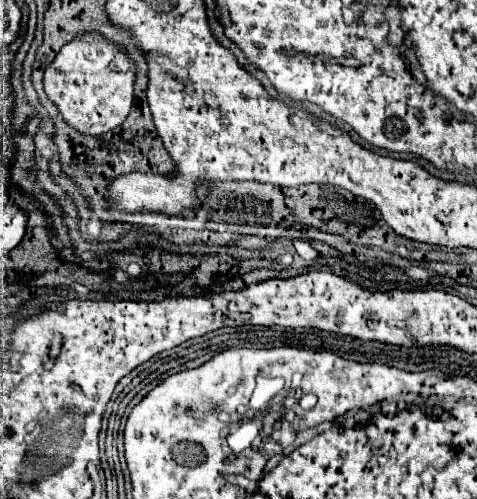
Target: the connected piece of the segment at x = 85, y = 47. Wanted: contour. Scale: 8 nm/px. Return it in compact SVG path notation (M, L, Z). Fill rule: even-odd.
M84 33L66 43L44 71L44 91L58 107L64 121L84 135L104 135L122 125L132 107L132 85L136 65L120 51L120 47L98 35Z

